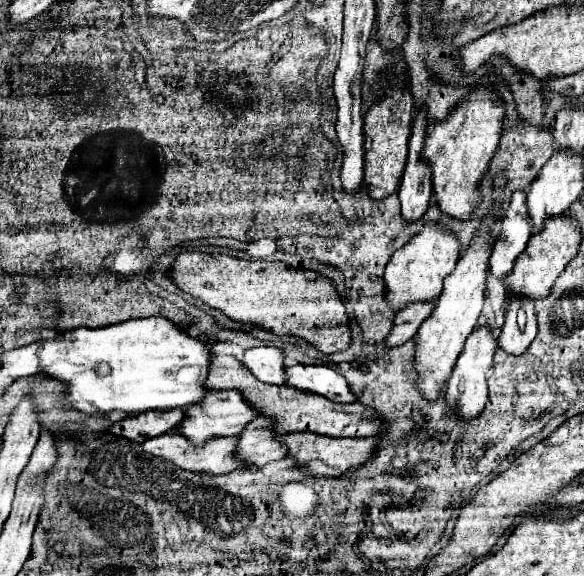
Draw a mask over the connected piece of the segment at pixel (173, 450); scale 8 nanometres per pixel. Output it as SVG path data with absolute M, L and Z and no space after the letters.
M175 432L155 436L145 440L143 450L151 456L173 462L181 470L187 472L203 472L203 474L225 474L237 468L247 468L237 462L233 456L233 448L237 446L237 438L221 438L211 440L205 448L189 448L189 442Z

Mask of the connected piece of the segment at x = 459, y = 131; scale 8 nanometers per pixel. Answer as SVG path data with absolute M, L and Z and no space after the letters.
M483 80L483 84L457 108L453 108L443 122L437 122L433 126L433 134L425 138L421 160L431 166L433 192L443 214L457 220L469 220L473 216L473 210L481 204L477 186L483 180L489 162L499 146L503 132L503 114L505 106L499 102L499 96L493 92L487 80Z

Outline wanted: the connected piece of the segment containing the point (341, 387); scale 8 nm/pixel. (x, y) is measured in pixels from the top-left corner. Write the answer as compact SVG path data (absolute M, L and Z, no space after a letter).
M295 364L285 368L285 384L303 392L321 394L333 402L355 402L355 396L341 374L329 366Z

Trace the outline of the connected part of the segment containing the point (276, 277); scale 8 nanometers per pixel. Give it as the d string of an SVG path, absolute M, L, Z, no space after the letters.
M181 252L177 260L167 268L167 276L177 284L179 290L199 298L211 308L221 310L229 320L239 324L251 324L255 328L273 332L277 336L297 336L315 346L323 354L341 352L349 346L349 326L345 316L345 306L335 294L335 286L317 272L295 270L283 262L249 262L227 254L205 254L205 252Z

